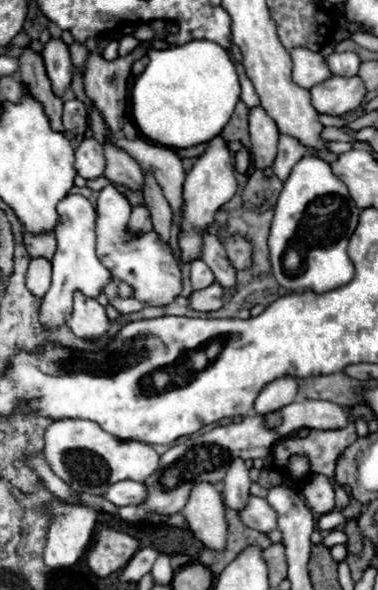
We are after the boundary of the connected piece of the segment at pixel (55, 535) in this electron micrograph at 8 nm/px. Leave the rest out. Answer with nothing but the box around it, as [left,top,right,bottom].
[45,504,97,570]

